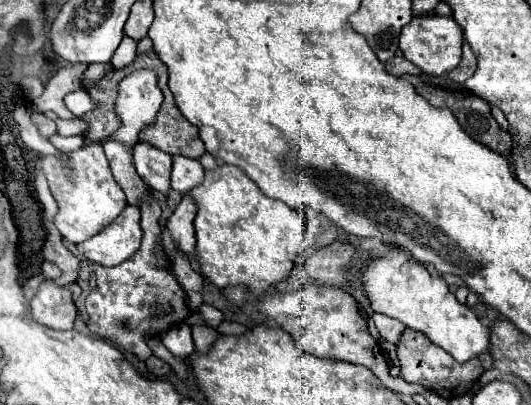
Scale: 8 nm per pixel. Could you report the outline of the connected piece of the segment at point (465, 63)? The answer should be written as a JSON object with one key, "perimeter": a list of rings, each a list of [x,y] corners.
{"perimeter":[[[464,42],[464,48],[462,48],[462,60],[460,60],[460,64],[458,64],[448,76],[450,76],[454,82],[464,84],[474,72],[476,72],[476,56],[474,56],[470,44]]]}

